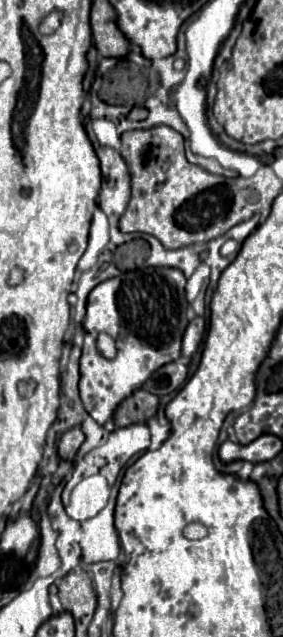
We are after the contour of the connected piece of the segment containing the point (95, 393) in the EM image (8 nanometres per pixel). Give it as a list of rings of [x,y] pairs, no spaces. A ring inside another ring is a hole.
[[[144,268],[122,272],[94,286],[88,294],[84,328],[84,346],[80,356],[80,398],[86,412],[106,424],[114,414],[114,404],[140,388],[162,364],[180,358],[182,332],[186,330],[186,276],[178,268]],[[106,332],[116,342],[116,358],[108,360],[96,354],[96,334]]]

